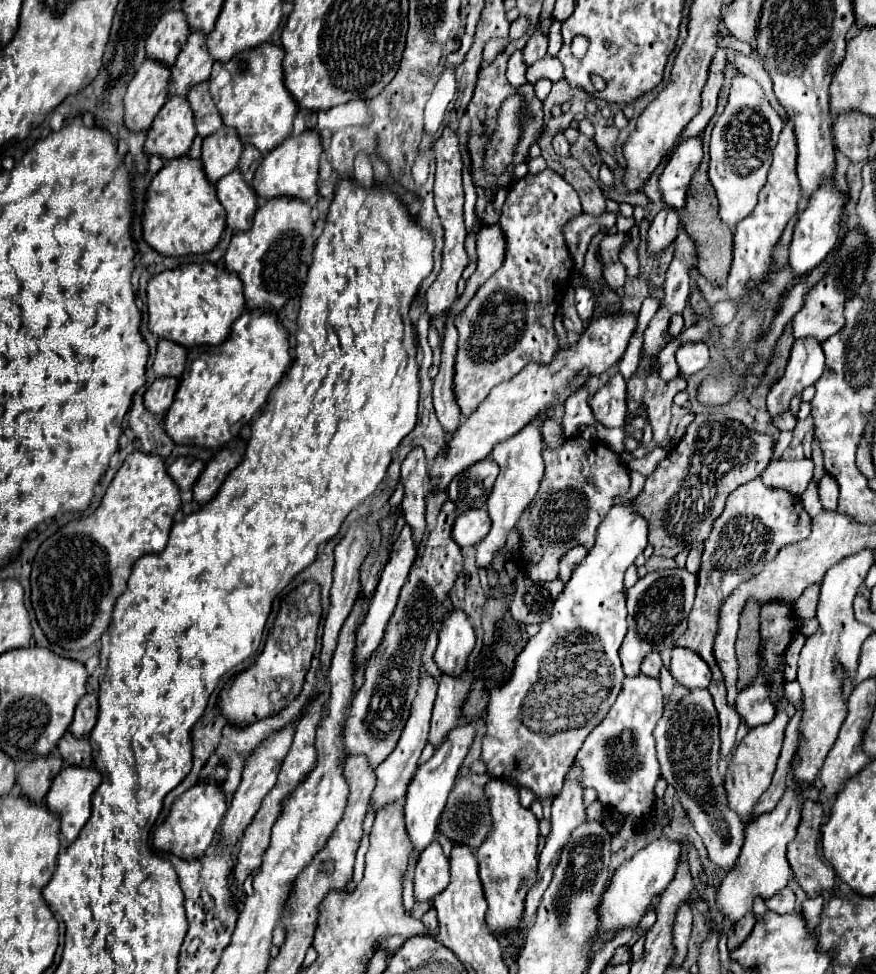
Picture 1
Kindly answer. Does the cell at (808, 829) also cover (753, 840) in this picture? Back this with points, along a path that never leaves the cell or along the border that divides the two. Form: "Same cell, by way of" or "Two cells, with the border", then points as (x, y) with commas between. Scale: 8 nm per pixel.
Two cells, with the border (792, 877), (792, 869), (790, 869), (790, 864), (786, 857), (788, 845), (796, 836), (803, 802), (806, 799), (818, 801)

